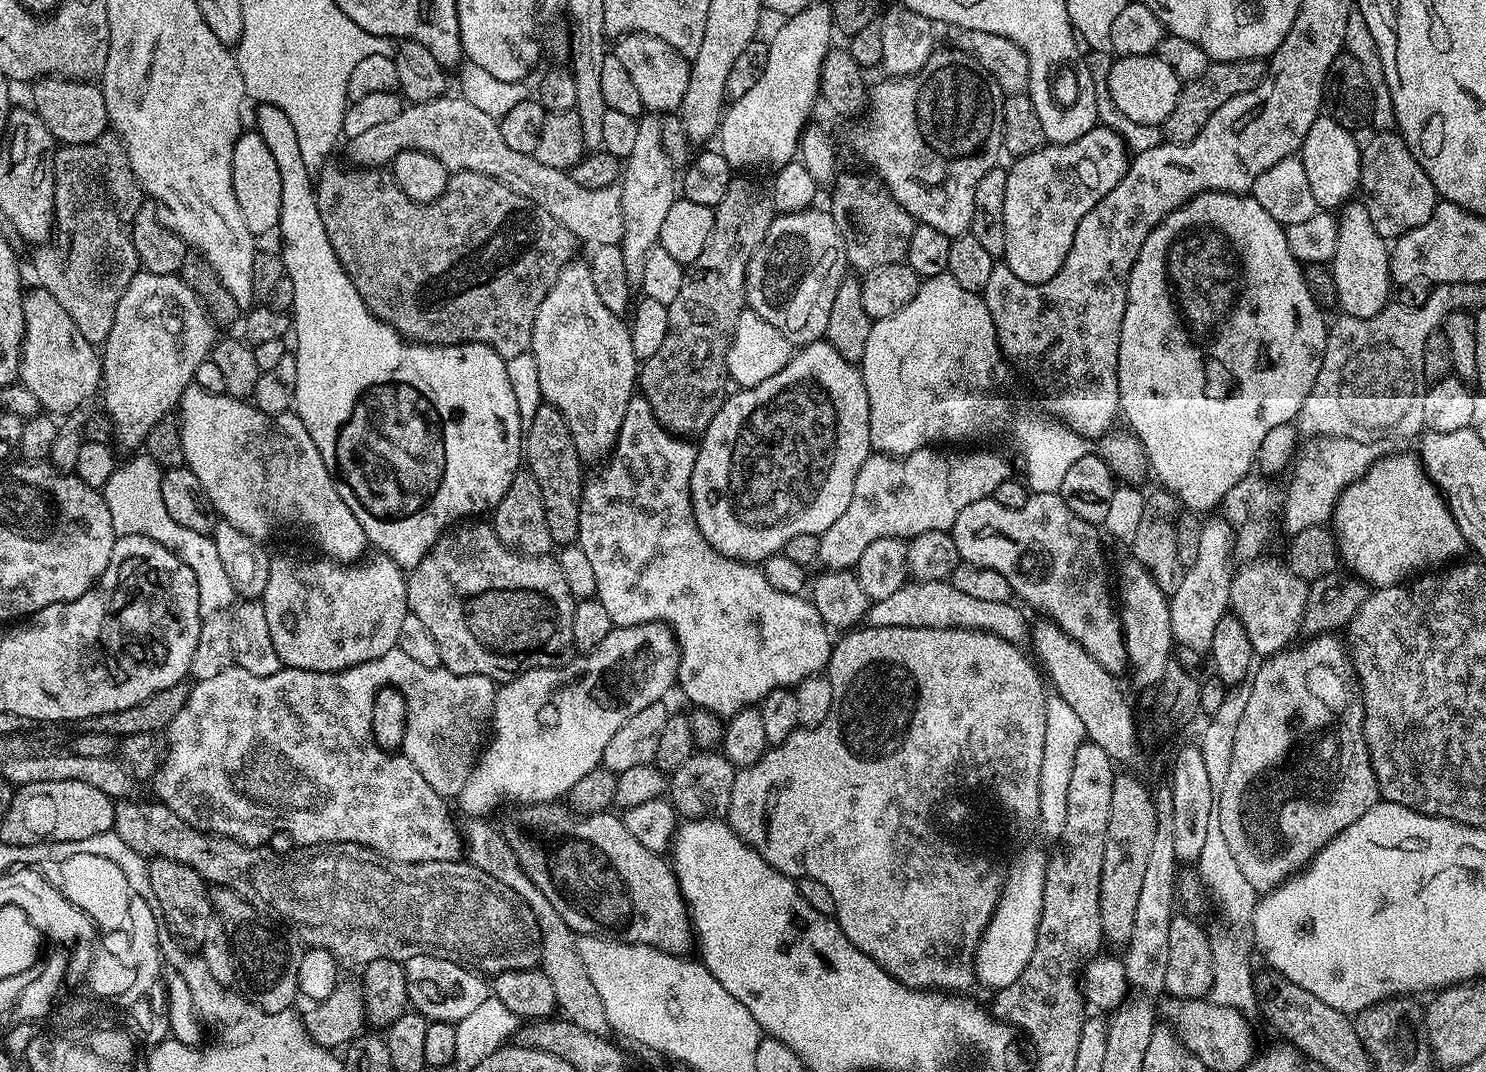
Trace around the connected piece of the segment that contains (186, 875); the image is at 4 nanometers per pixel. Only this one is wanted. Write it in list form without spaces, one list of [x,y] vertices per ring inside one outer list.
[[[161,856],[147,861],[150,890],[154,890],[155,911],[162,921],[163,931],[172,936],[172,943],[185,950],[198,950],[206,939],[206,926],[213,919],[209,885],[190,866]]]

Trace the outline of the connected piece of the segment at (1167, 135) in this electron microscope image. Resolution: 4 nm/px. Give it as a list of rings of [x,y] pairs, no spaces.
[[[1218,60],[1209,63],[1206,74],[1202,78],[1187,81],[1178,94],[1178,102],[1174,102],[1174,110],[1170,110],[1170,118],[1166,118],[1162,125],[1162,136],[1167,143],[1185,144],[1194,138],[1206,126],[1210,114],[1222,106],[1222,102],[1230,102],[1238,94],[1246,94],[1246,90],[1254,90],[1258,82],[1266,74],[1264,60]]]

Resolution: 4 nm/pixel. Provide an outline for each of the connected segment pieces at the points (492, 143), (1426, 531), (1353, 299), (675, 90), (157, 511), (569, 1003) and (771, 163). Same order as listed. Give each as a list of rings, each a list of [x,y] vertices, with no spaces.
[[[445,94],[430,102],[408,104],[400,111],[398,118],[381,122],[366,130],[366,134],[351,137],[347,143],[347,163],[357,168],[383,169],[391,165],[392,159],[400,152],[418,150],[438,158],[438,162],[442,162],[449,173],[477,172],[494,178],[546,210],[546,214],[566,226],[566,230],[570,230],[577,241],[584,243],[585,240],[588,246],[619,244],[624,233],[619,187],[586,190],[586,186],[578,186],[578,182],[574,182],[572,175],[565,169],[542,166],[535,155],[527,156],[518,154],[518,150],[510,150],[510,146],[506,146],[506,141],[502,139],[499,123],[490,118],[490,114],[482,114],[482,110],[470,106],[470,102],[466,102],[459,94]]]
[[[1396,452],[1381,460],[1373,459],[1367,474],[1355,480],[1338,497],[1331,523],[1343,567],[1373,589],[1411,581],[1417,574],[1447,565],[1466,552],[1464,535],[1458,522],[1454,522],[1447,500],[1424,471],[1419,455],[1413,453],[1411,456],[1408,452]]]
[[[1349,202],[1339,209],[1338,242],[1330,261],[1336,298],[1343,315],[1356,318],[1370,318],[1381,312],[1389,303],[1388,287],[1393,287],[1392,271],[1388,268],[1389,241],[1374,230],[1370,222],[1370,210],[1362,202]]]
[[[630,32],[615,41],[614,54],[622,67],[630,73],[630,79],[642,98],[645,109],[652,114],[672,114],[677,111],[686,94],[690,64],[666,42],[641,32]]]
[[[146,454],[136,455],[140,456],[126,461],[121,468],[113,467],[102,489],[106,506],[110,506],[110,522],[114,522],[114,530],[117,534],[148,536],[170,549],[182,562],[186,562],[186,566],[194,570],[194,578],[198,582],[198,606],[201,613],[231,609],[237,595],[234,586],[230,586],[230,578],[226,578],[226,569],[218,559],[218,546],[214,546],[211,535],[186,530],[186,526],[178,526],[178,522],[166,514],[166,506],[162,506],[160,465]]]
[[[468,818],[465,821],[465,824],[462,824],[462,840],[466,845],[467,859],[476,868],[481,868],[486,874],[493,876],[495,880],[507,884],[532,909],[538,929],[538,964],[554,986],[556,1004],[563,1019],[574,1022],[574,1026],[582,1026],[582,1030],[590,1030],[590,1034],[608,1036],[610,1029],[606,1010],[578,954],[577,933],[572,932],[570,926],[566,926],[566,922],[562,922],[562,914],[558,914],[558,910],[550,906],[546,894],[542,894],[542,890],[538,890],[538,886],[534,886],[530,878],[526,878],[522,866],[512,857],[503,831],[497,825],[495,828],[494,825],[487,824],[489,821],[484,818]]]
[[[814,2],[801,12],[787,17],[784,25],[773,34],[768,44],[766,70],[762,70],[762,78],[747,92],[743,98],[731,101],[725,107],[720,117],[720,131],[718,133],[718,150],[726,158],[726,162],[734,170],[740,168],[769,168],[775,170],[786,166],[797,155],[800,147],[800,135],[809,127],[812,107],[816,100],[821,99],[820,75],[826,54],[833,47],[834,25],[832,23],[831,3]]]

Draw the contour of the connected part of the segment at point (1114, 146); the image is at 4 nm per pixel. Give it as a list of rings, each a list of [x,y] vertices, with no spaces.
[[[1103,126],[1091,128],[1082,138],[1069,144],[1048,144],[1037,152],[1013,159],[1012,168],[1007,169],[1006,206],[1004,221],[1006,222],[1006,246],[1002,262],[1014,274],[1014,278],[1022,278],[1027,284],[1045,284],[1062,270],[1062,262],[1066,262],[1066,254],[1074,242],[1074,234],[1078,230],[1078,222],[1118,186],[1118,182],[1128,173],[1130,150],[1115,131]]]

